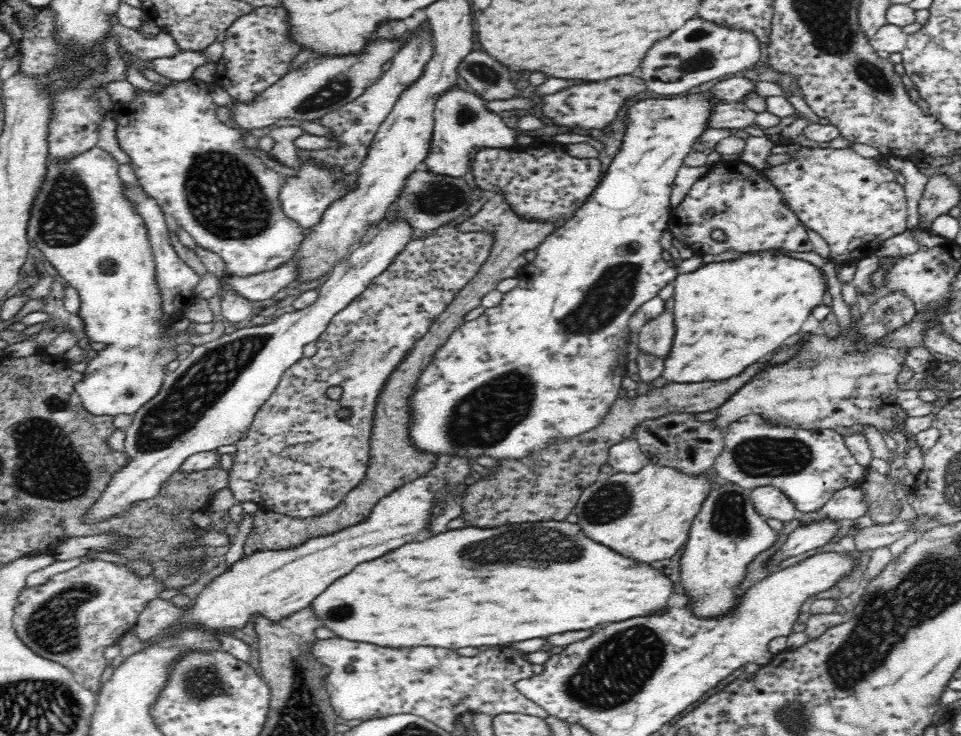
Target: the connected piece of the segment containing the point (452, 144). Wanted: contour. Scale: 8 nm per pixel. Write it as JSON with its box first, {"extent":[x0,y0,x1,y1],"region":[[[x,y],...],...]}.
{"extent":[421,88,519,179],"region":[[[460,88],[455,89],[436,104],[433,116],[435,123],[431,146],[421,164],[428,174],[469,179],[472,167],[470,154],[473,148],[496,148],[508,151],[518,148],[519,132],[508,127],[498,114],[489,112],[485,107],[485,101],[477,94],[468,93]]]}

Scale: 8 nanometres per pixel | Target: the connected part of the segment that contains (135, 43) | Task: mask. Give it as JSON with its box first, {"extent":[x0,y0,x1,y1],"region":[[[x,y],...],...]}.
{"extent":[108,13,180,65],"region":[[[112,13],[108,18],[109,28],[118,34],[122,46],[134,55],[140,63],[150,65],[156,58],[166,58],[180,53],[179,46],[173,38],[162,29],[158,29],[152,38],[143,35],[138,30],[126,28],[120,24],[117,13]]]}

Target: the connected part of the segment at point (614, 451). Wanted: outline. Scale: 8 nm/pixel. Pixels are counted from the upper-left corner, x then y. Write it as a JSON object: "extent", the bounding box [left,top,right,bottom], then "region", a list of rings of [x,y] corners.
{"extent":[608,439,647,473],"region":[[[626,439],[609,448],[608,464],[616,470],[635,473],[647,462],[647,456],[636,439]]]}

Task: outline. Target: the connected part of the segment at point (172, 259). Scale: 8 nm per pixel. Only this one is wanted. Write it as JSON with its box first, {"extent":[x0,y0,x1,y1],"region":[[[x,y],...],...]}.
{"extent":[124,183,202,328],"region":[[[124,183],[124,189],[126,189],[126,195],[134,201],[137,212],[144,218],[146,228],[148,229],[155,264],[155,283],[158,289],[157,294],[159,294],[159,310],[161,310],[161,315],[157,318],[157,324],[164,326],[164,328],[169,328],[172,322],[178,322],[186,314],[188,308],[199,299],[196,296],[196,288],[198,288],[202,276],[196,272],[196,269],[190,267],[170,244],[171,240],[164,212],[160,209],[158,203],[142,187]]]}

